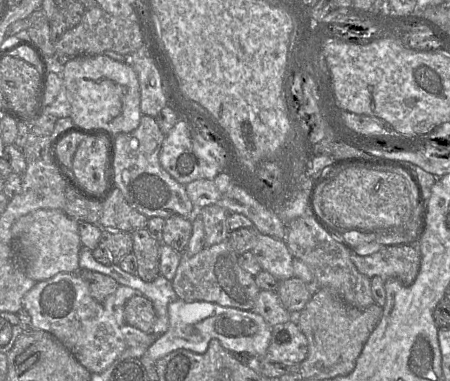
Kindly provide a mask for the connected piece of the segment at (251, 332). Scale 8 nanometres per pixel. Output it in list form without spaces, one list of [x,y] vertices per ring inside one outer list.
[[[177,299],[169,305],[168,314],[168,330],[155,339],[146,352],[153,363],[178,349],[203,354],[207,351],[212,339],[217,339],[225,349],[235,355],[246,355],[253,359],[262,359],[270,344],[273,328],[254,311],[245,311],[206,301],[187,302]]]

